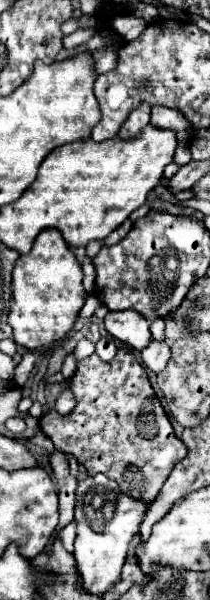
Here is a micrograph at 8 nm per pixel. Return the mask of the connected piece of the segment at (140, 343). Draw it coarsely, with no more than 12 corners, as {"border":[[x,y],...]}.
{"border":[[134,310],[110,312],[106,330],[142,352],[152,340],[146,318]]}

